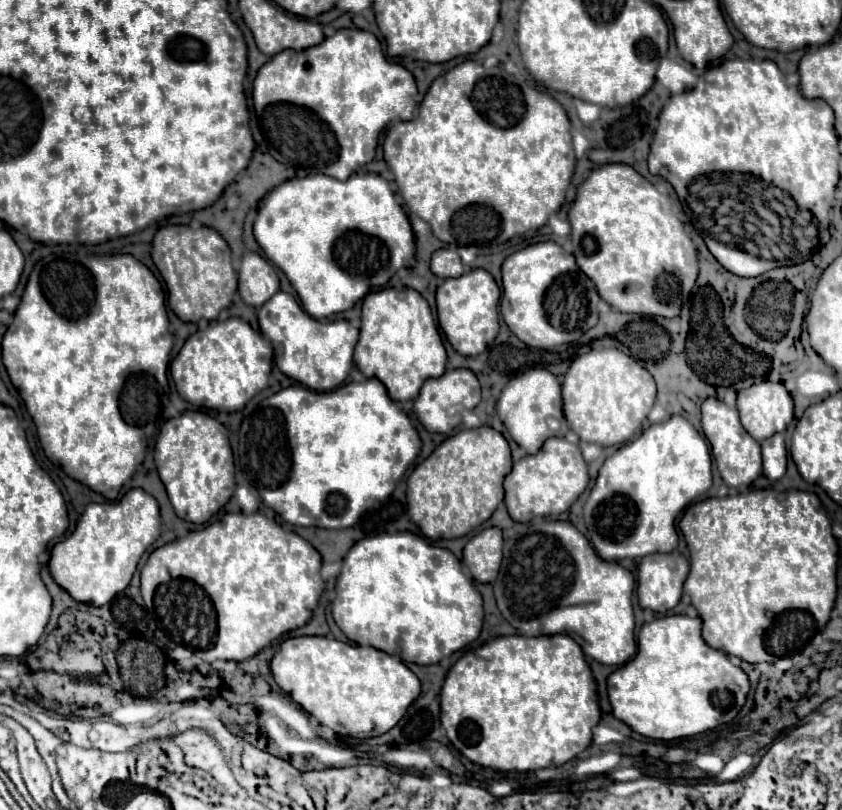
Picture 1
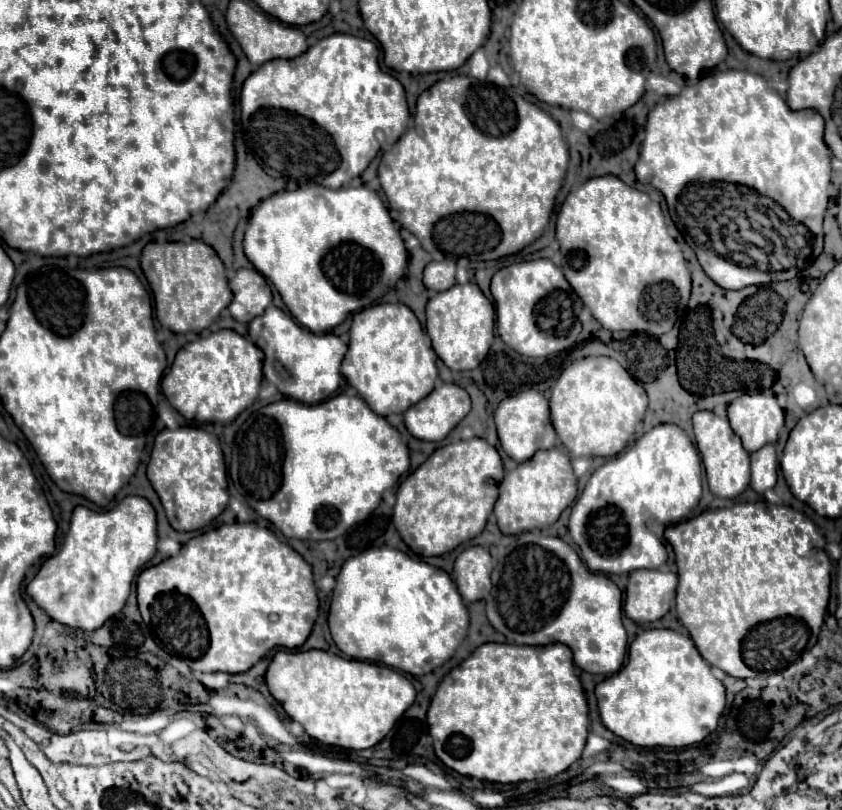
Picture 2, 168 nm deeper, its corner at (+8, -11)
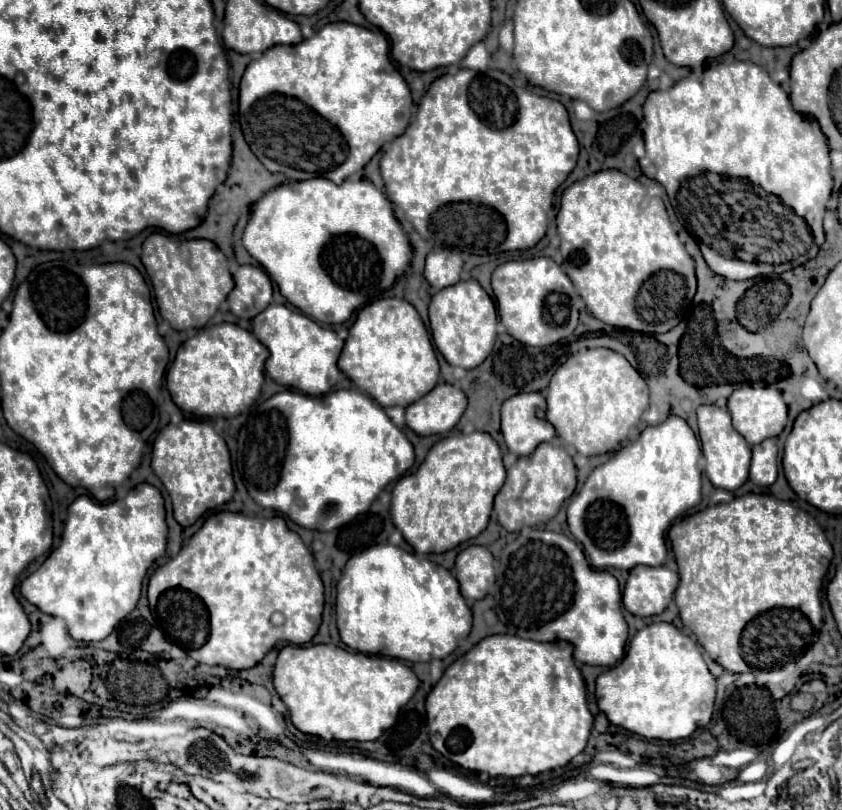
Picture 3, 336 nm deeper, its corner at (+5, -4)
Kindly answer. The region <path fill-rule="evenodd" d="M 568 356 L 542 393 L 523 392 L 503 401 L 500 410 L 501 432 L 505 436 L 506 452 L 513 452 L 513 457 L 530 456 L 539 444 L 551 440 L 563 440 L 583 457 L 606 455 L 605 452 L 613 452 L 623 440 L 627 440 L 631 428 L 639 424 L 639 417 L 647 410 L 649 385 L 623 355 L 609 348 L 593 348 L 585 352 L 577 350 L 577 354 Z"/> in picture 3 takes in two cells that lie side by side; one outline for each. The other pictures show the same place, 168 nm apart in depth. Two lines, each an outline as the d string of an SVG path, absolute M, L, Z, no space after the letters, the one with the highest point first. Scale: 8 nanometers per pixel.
M593 348L585 352L577 350L577 354L568 356L542 391L546 400L547 420L555 428L557 440L573 446L574 452L583 457L606 455L605 452L613 452L623 440L627 440L631 428L639 424L639 417L649 406L649 385L623 355L609 348Z
M523 392L509 397L501 405L501 432L505 436L506 452L513 452L513 457L530 456L539 444L557 440L556 431L546 417L546 404L543 393Z

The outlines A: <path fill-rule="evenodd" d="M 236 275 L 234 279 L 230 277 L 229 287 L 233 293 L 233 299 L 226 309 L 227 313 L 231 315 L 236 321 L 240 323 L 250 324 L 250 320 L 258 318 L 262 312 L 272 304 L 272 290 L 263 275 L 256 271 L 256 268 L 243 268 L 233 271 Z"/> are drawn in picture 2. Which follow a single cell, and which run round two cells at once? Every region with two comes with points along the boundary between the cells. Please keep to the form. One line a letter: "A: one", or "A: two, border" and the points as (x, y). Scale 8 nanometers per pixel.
A: one

